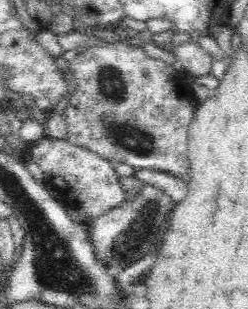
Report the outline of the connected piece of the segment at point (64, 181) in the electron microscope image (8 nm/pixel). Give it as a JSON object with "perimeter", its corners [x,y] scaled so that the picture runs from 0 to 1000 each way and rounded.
{"perimeter":[[[181,437],[125,466],[113,511],[173,550],[181,589],[198,592],[246,644],[351,718],[516,644],[484,589],[488,573],[456,550],[444,521],[375,489],[278,463],[266,450]]]}

